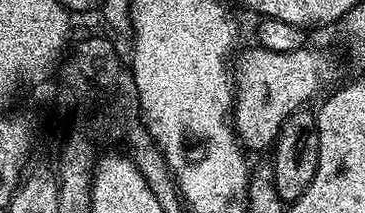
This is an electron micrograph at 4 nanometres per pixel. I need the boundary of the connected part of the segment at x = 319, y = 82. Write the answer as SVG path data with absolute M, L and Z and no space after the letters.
M253 45L235 63L235 102L231 122L244 146L250 152L272 148L281 127L289 115L306 106L305 102L325 83L325 55L309 51L308 46L297 51L275 53L266 47Z

